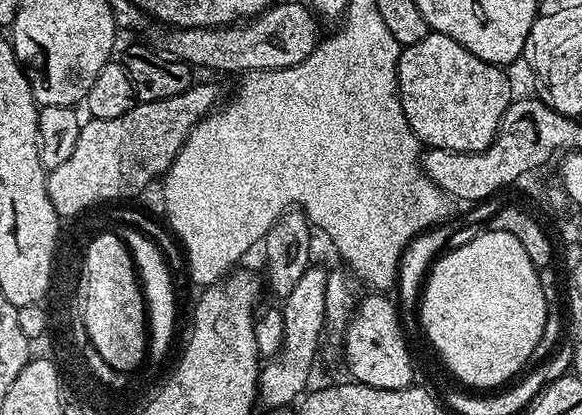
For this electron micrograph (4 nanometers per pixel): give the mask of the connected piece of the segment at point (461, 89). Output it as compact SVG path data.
M431 31L420 43L405 46L398 60L398 94L404 115L423 146L461 153L482 153L498 134L504 111L510 105L510 81L505 68L488 63L468 51L456 39Z

